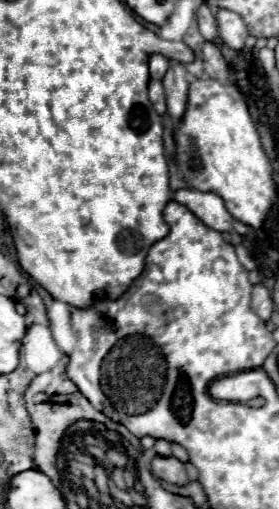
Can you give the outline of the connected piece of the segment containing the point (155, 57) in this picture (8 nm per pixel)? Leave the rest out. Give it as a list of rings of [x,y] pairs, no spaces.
[[[151,54],[149,58],[149,76],[153,80],[161,80],[169,68],[169,60],[163,54]]]

